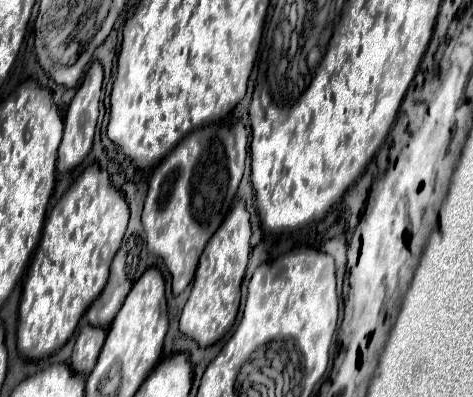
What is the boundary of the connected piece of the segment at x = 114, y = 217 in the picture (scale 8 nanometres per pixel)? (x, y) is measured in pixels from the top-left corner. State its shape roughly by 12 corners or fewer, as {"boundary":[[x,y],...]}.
{"boundary":[[85,168],[47,216],[17,324],[23,356],[71,338],[127,222]]}

